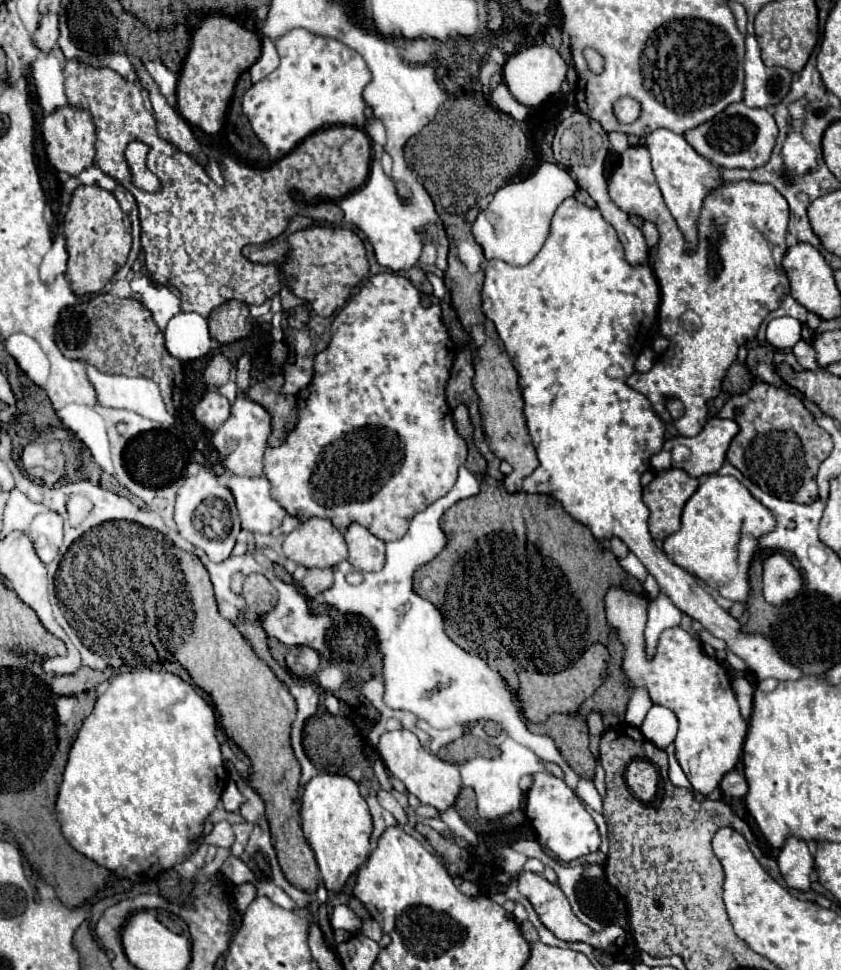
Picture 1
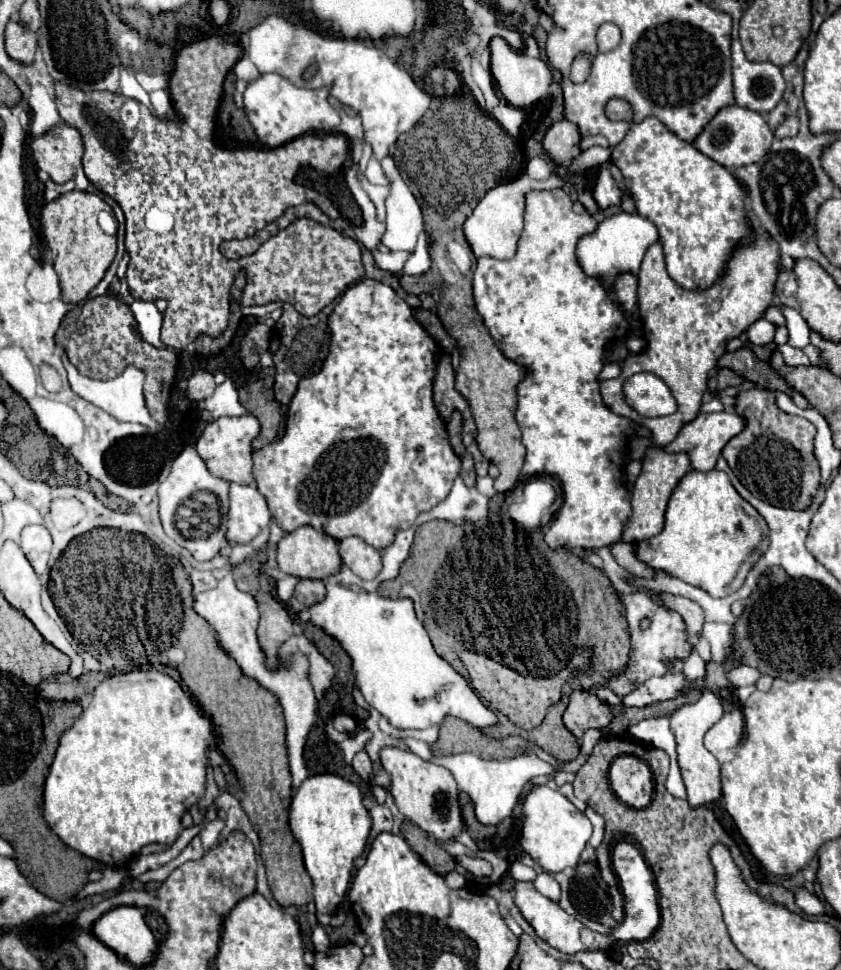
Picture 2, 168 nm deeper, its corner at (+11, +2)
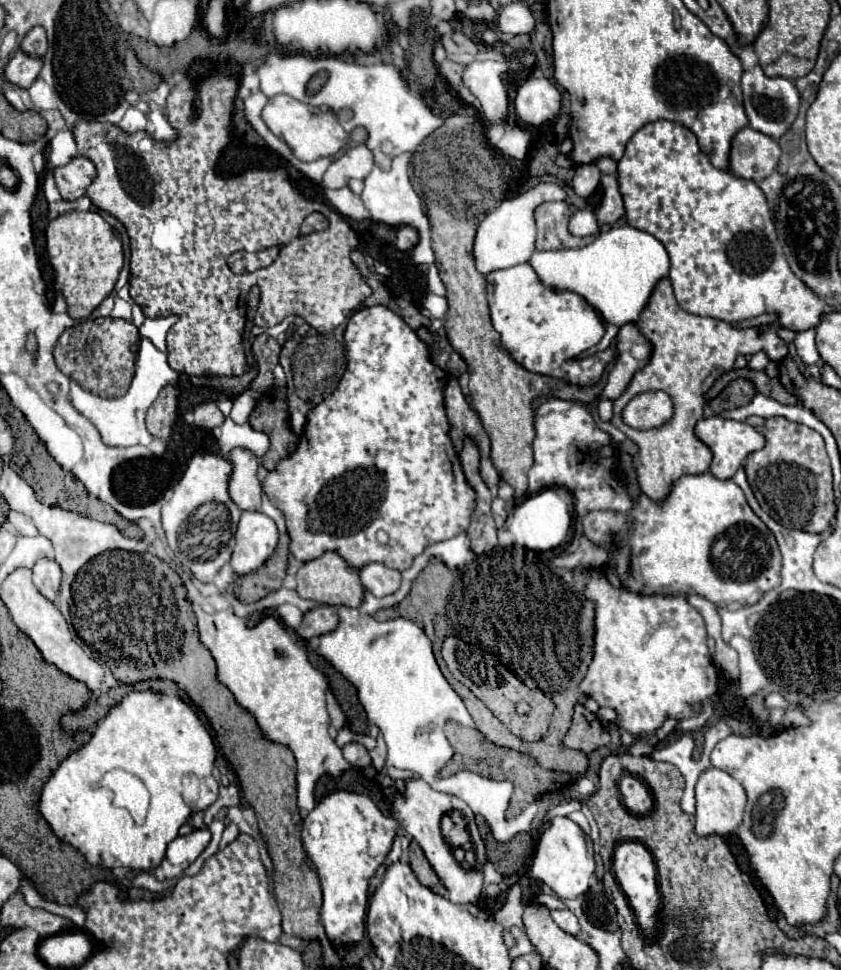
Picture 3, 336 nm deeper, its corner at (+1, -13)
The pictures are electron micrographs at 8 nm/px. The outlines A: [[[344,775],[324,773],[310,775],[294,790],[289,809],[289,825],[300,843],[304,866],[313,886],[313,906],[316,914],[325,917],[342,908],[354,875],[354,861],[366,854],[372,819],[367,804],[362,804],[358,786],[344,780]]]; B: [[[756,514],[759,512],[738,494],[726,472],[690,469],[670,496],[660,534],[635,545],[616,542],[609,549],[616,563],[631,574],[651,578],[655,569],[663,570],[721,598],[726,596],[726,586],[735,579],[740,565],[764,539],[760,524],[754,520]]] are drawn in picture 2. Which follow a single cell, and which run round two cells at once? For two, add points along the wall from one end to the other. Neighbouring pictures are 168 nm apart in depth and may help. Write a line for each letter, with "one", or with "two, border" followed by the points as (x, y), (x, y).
A: one
B: two, border (635, 545), (635, 555), (653, 570)

